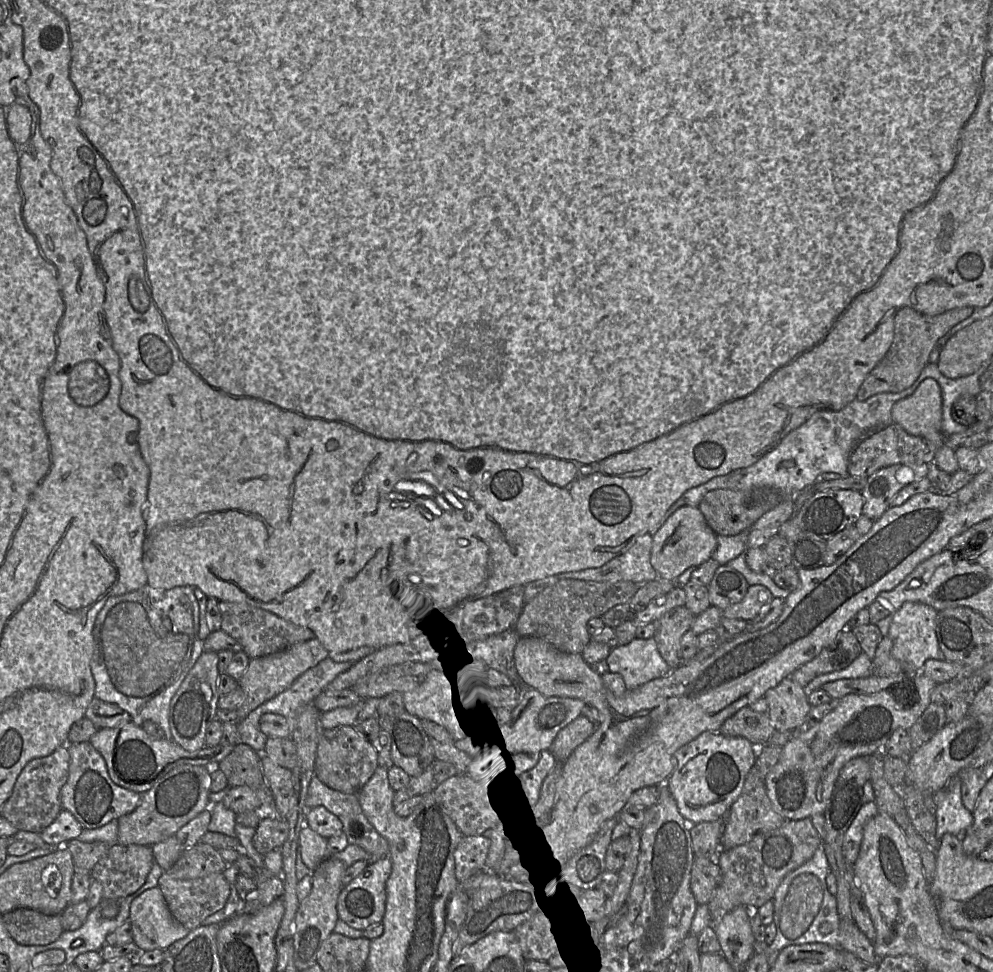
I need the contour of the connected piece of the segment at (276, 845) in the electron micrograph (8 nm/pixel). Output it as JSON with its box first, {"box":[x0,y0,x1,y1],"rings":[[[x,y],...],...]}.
{"box":[253,818,289,855],"rings":[[[263,818],[255,828],[253,845],[262,855],[273,849],[280,849],[286,841],[289,826],[285,819]]]}

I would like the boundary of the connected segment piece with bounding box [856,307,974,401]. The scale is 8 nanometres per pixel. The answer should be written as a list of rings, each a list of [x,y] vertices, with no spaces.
[[[960,307],[939,315],[928,316],[912,308],[898,310],[894,317],[894,338],[892,344],[861,384],[856,399],[862,401],[883,392],[900,392],[913,385],[924,367],[937,341],[952,327],[971,316],[974,307]]]

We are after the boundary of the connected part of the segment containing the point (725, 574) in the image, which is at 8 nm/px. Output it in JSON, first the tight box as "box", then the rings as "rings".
{"box":[707,564,749,610],"rings":[[[723,564],[718,566],[707,587],[710,604],[724,610],[744,598],[749,584],[739,571]]]}

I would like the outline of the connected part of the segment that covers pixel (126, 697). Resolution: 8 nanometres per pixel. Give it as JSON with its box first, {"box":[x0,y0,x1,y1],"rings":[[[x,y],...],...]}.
{"box":[90,585,204,740],"rings":[[[145,585],[138,590],[110,597],[106,600],[104,606],[98,613],[94,624],[95,649],[90,664],[91,672],[95,681],[94,696],[104,702],[113,703],[119,706],[121,709],[130,714],[131,722],[137,726],[141,726],[146,720],[151,720],[157,723],[163,731],[163,738],[166,740],[172,740],[172,734],[169,726],[171,699],[189,671],[195,665],[197,659],[204,652],[203,641],[197,637],[199,630],[199,605],[194,595],[194,588],[196,587],[178,586],[172,589],[164,590]]]}

